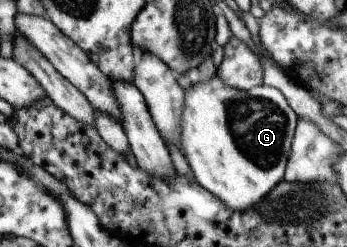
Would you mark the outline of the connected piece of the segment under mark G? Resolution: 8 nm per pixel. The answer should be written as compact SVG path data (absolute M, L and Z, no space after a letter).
M216 76L210 81L192 84L186 93L186 105L182 114L182 149L195 179L212 195L219 197L236 213L254 209L272 193L275 185L285 180L289 156L293 148L299 114L279 89L262 84L250 91L240 91L224 83Z

